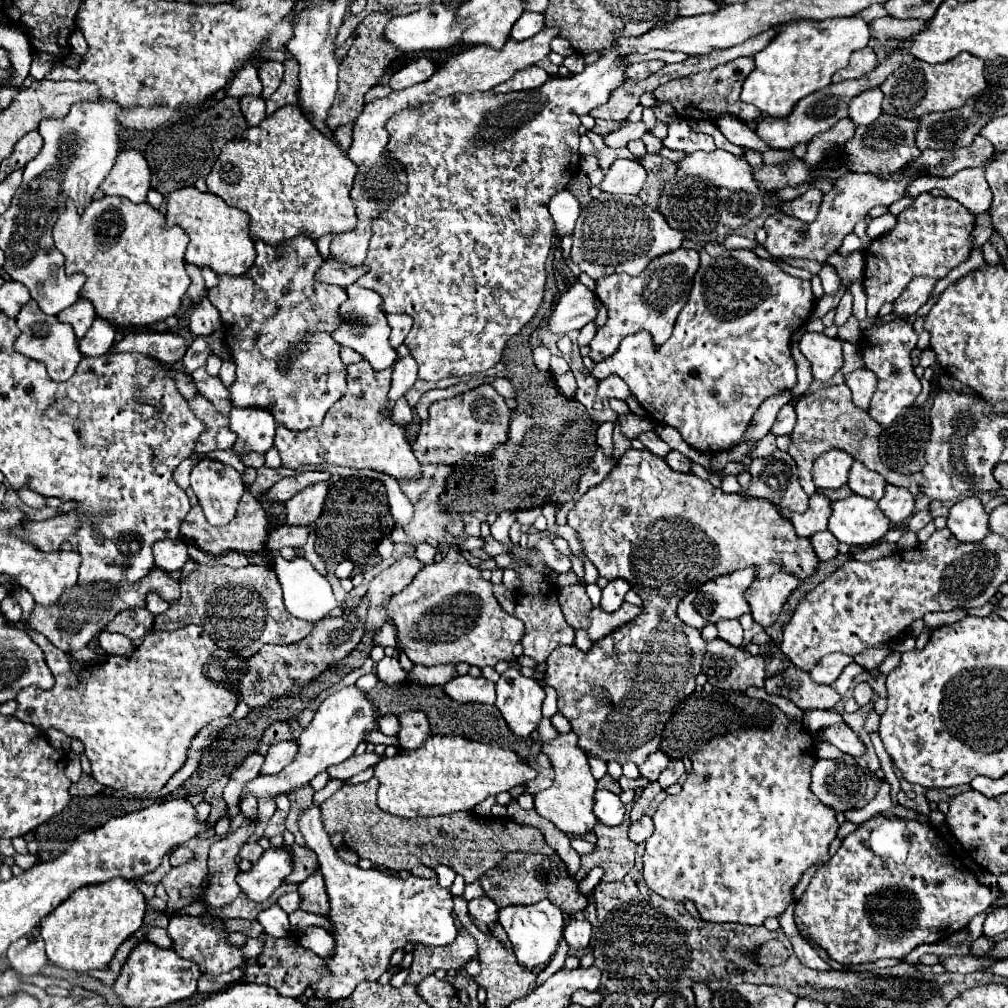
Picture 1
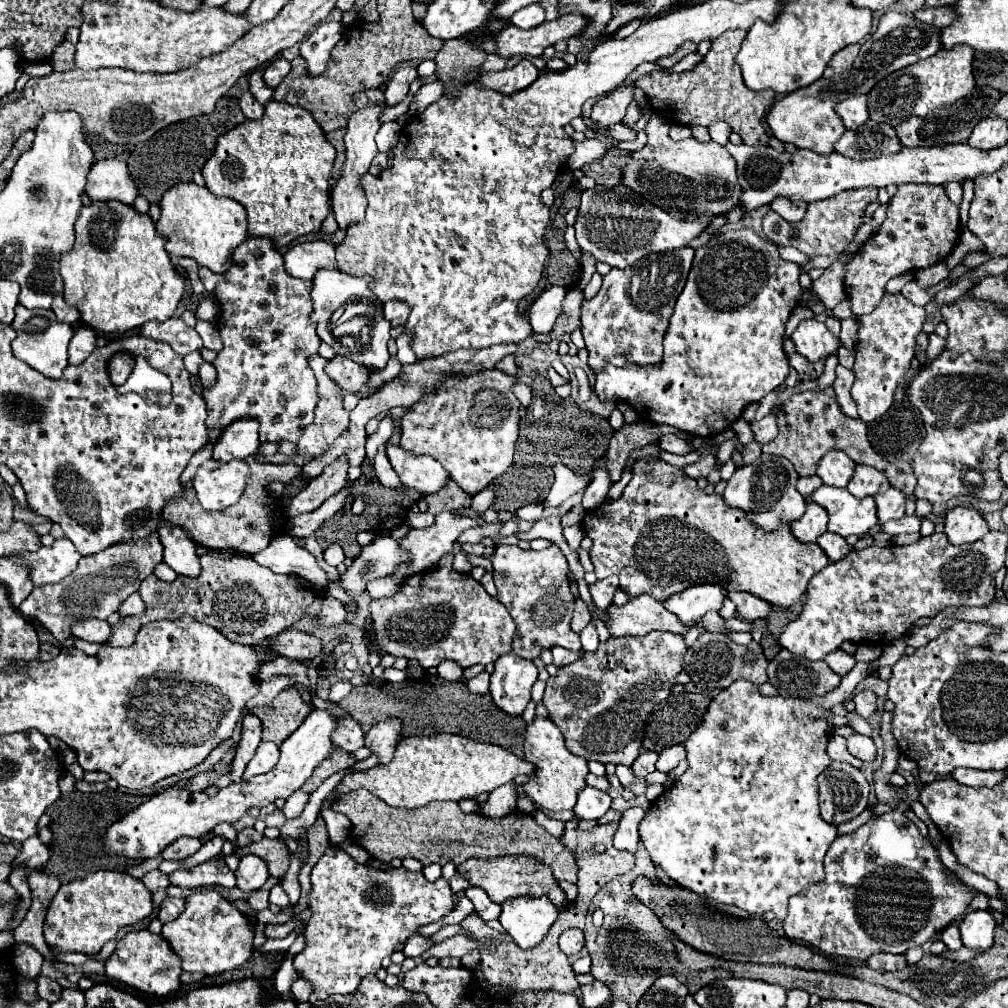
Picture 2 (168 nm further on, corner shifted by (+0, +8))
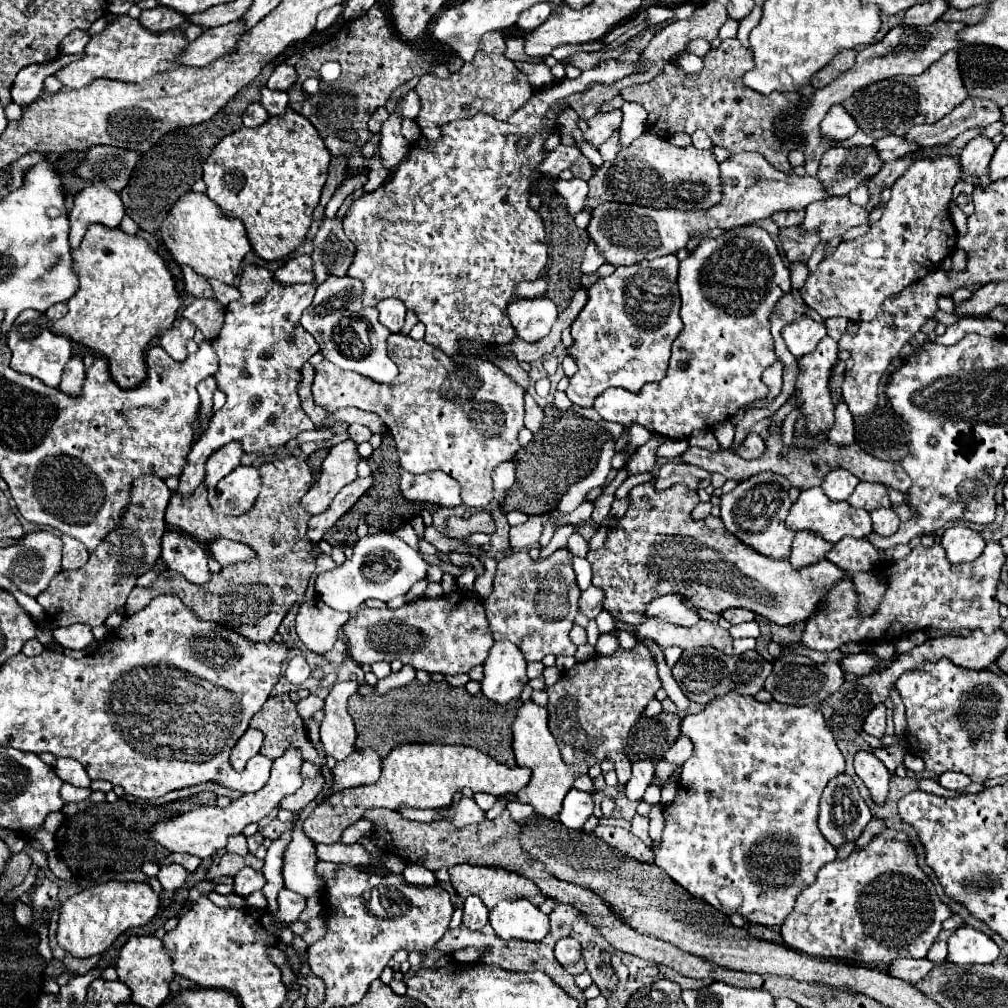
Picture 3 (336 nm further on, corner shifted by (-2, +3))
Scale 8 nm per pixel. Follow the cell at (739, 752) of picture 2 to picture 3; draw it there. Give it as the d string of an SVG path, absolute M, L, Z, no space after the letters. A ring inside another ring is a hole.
M731 691L711 701L701 713L685 715L681 733L691 737L695 749L693 757L683 763L675 801L663 811L665 829L661 845L653 849L655 865L721 913L739 913L765 927L781 925L793 911L797 895L837 855L817 829L817 815L823 789L831 777L845 773L845 759L823 715L817 707L759 703Z

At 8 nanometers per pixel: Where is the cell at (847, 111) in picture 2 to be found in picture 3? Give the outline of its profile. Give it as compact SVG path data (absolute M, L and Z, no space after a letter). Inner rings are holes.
M833 105L821 121L821 137L827 141L845 141L855 135L857 129L855 119L841 105Z

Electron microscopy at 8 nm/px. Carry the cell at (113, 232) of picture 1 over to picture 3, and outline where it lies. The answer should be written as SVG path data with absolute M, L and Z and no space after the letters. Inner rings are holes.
M91 225L79 249L71 251L79 289L67 301L67 315L53 323L53 333L69 337L107 357L111 377L131 389L145 379L145 351L161 331L171 329L181 299L163 259L137 235Z

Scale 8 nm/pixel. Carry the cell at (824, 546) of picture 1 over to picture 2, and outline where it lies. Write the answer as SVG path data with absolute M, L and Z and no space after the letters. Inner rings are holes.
M833 532L821 534L821 536L817 538L817 544L823 548L823 552L827 554L827 558L829 558L831 562L837 562L837 560L841 560L845 554L851 552L851 546L845 542L845 538L839 536L839 534L833 534Z

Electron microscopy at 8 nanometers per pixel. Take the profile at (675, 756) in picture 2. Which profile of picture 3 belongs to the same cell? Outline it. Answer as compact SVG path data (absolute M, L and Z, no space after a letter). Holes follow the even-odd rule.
M679 735L675 745L671 745L671 749L665 753L665 759L671 761L671 763L685 763L691 757L691 753L693 753L691 739Z

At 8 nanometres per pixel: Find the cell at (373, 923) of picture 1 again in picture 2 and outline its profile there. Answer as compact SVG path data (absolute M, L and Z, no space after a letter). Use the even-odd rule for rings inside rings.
M327 846L319 862L311 872L311 892L309 892L309 910L313 912L307 928L307 948L293 958L293 966L297 974L313 984L313 994L309 1002L317 1002L319 998L327 998L331 994L351 994L359 986L363 976L375 974L381 968L383 958L391 956L399 944L411 938L421 926L433 924L443 916L451 914L455 904L451 906L451 888L445 878L429 882L423 872L409 872L405 868L393 870L375 870L365 864L357 864L347 852Z

